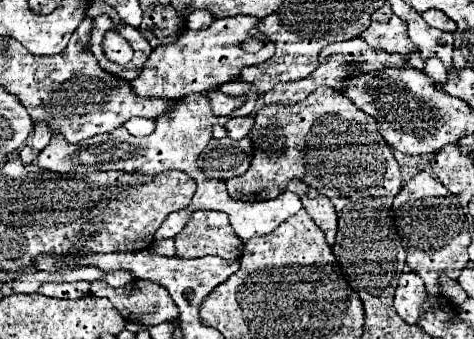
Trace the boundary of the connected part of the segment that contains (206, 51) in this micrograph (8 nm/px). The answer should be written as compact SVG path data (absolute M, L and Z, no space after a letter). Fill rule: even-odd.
M230 16L230 18L214 18L212 26L208 26L206 30L200 30L200 32L186 30L178 38L178 42L162 44L152 50L140 76L130 82L132 90L138 96L180 100L188 94L206 92L208 88L234 80L244 66L260 64L274 54L272 42L264 42L264 46L256 54L244 52L242 42L246 38L252 38L258 34L256 22L258 22L258 18L254 16Z

